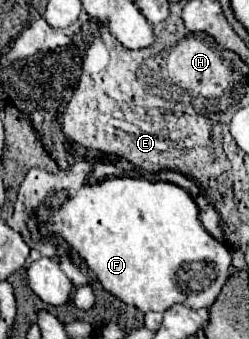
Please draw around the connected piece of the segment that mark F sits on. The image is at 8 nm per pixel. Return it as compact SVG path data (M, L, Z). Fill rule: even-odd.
M107 178L103 182L97 184L85 184L77 190L75 196L69 196L59 208L51 208L49 220L37 224L37 230L41 236L61 236L67 240L67 244L85 260L85 264L95 272L97 280L101 282L101 286L111 292L113 296L117 296L121 302L135 306L141 312L149 312L149 310L167 310L173 304L185 304L189 308L209 308L221 286L225 284L225 280L229 278L229 268L231 268L231 252L227 250L225 244L221 244L219 240L215 240L201 224L199 220L199 208L195 204L195 200L179 186L169 184L169 182L149 182L149 180L141 180L141 178Z

